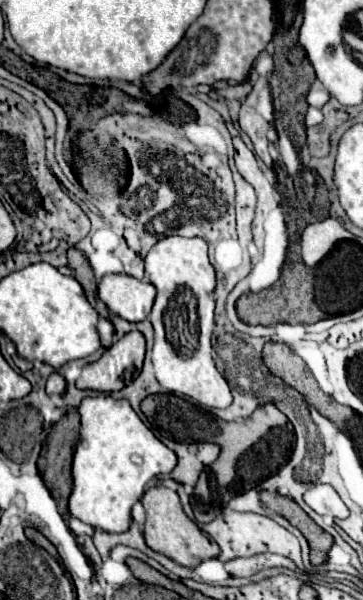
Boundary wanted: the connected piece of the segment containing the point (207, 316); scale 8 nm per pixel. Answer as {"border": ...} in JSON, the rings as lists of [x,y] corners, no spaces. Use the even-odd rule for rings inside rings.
{"border":[[[167,236],[161,238],[151,252],[145,256],[145,274],[151,284],[157,288],[157,298],[149,320],[155,328],[155,346],[153,346],[153,366],[159,384],[175,394],[185,394],[207,408],[227,408],[233,402],[231,388],[225,378],[215,368],[211,334],[215,328],[213,322],[213,290],[215,290],[215,270],[207,256],[207,242],[201,238],[183,238],[183,236]]]}

